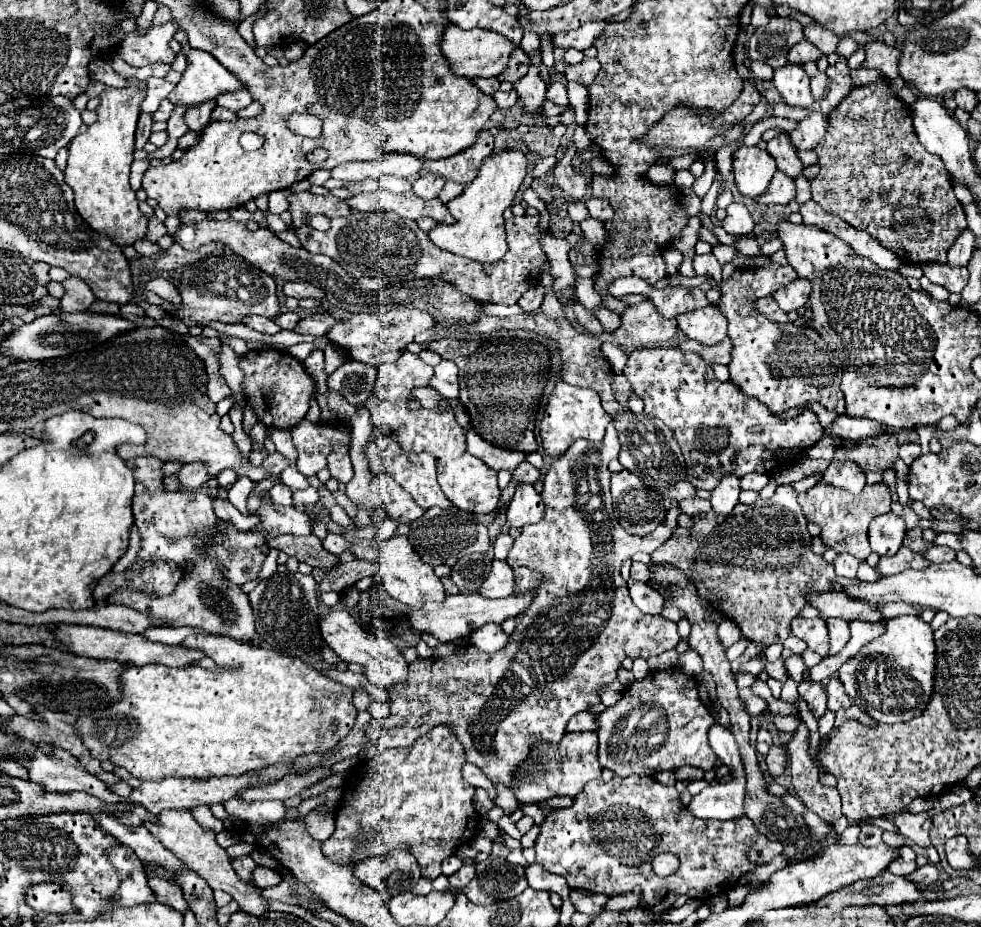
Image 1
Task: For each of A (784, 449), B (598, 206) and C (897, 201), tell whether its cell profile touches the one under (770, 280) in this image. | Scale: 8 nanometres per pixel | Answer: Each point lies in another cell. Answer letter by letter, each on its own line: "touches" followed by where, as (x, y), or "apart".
A: touches (752, 397)
B: apart
C: apart

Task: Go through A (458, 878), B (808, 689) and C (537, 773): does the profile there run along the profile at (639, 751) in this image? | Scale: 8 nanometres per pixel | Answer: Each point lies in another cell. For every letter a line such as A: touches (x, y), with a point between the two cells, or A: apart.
A: apart
B: apart
C: touches (597, 750)

